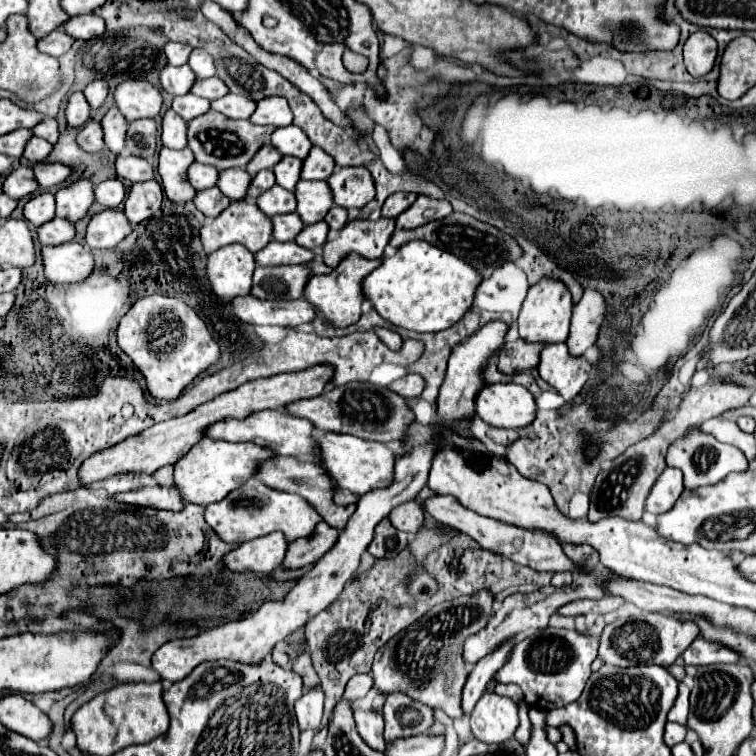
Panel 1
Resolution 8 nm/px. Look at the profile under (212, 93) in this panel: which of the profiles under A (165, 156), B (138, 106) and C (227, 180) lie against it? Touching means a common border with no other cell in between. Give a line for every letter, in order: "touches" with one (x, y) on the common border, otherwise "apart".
A: apart
B: apart
C: apart

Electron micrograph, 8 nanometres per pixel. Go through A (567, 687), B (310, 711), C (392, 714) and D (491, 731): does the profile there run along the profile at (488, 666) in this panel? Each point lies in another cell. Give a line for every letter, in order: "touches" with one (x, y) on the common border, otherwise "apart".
A: touches (504, 661)
B: apart
C: apart
D: touches (475, 704)

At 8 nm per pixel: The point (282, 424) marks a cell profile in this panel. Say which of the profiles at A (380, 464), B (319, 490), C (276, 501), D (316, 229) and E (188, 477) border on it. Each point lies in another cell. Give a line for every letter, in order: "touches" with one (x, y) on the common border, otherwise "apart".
A: touches (316, 445)
B: touches (294, 456)
C: apart
D: apart
E: touches (240, 441)

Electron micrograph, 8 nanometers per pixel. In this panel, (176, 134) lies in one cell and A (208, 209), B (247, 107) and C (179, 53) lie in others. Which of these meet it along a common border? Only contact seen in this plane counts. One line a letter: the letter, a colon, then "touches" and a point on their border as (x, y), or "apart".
A: apart
B: apart
C: apart

